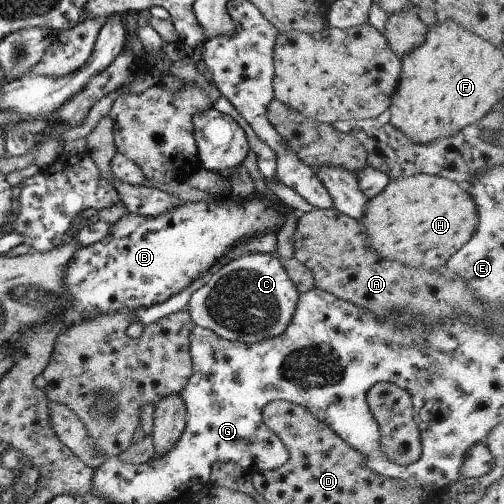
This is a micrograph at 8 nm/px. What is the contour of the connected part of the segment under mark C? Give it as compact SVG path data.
M249 253L225 263L211 273L203 286L191 294L183 309L187 310L187 314L198 327L209 329L217 336L231 342L235 340L243 344L253 344L264 338L283 334L295 312L299 294L300 292L295 290L295 286L287 278L280 258L275 253Z

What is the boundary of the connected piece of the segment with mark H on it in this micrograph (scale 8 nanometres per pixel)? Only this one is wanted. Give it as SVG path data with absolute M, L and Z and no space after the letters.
M417 173L407 178L389 179L377 196L367 200L365 214L359 222L365 228L369 250L373 250L377 256L413 268L437 270L471 238L478 220L475 204L462 185L437 175Z

